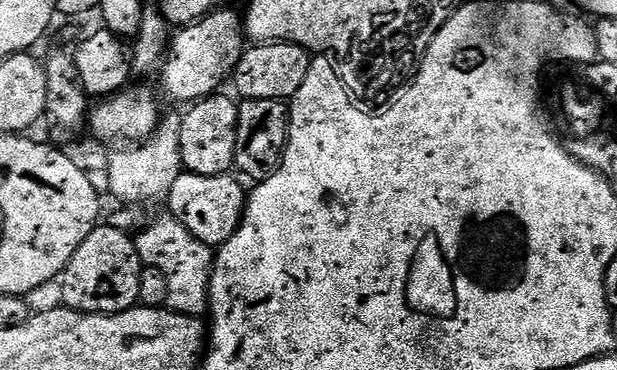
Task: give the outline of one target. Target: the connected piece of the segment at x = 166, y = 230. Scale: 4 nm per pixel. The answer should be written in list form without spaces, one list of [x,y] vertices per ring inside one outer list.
[[[163,213],[156,220],[149,222],[144,230],[135,236],[138,257],[144,267],[157,267],[166,273],[166,285],[170,288],[170,297],[166,307],[169,311],[177,311],[183,315],[200,317],[208,310],[208,294],[210,293],[210,281],[212,280],[212,260],[214,258],[213,248],[206,246],[182,221],[178,221],[171,213]]]

